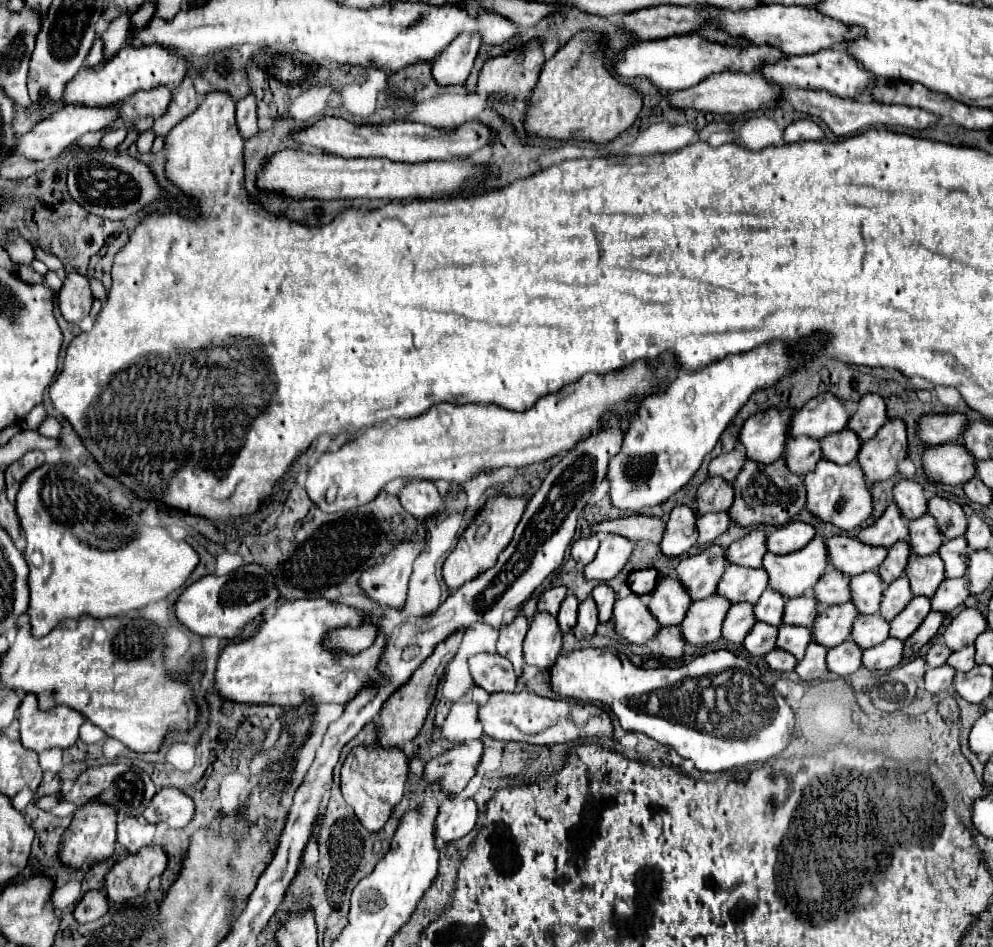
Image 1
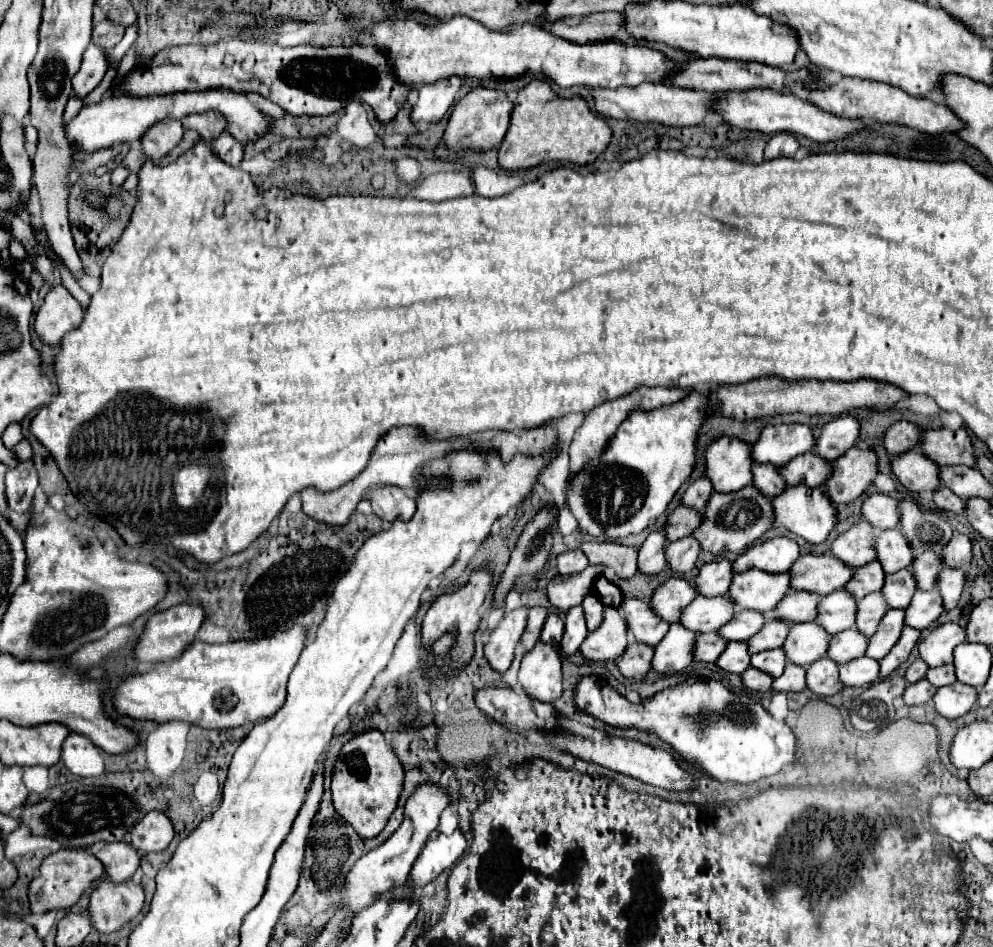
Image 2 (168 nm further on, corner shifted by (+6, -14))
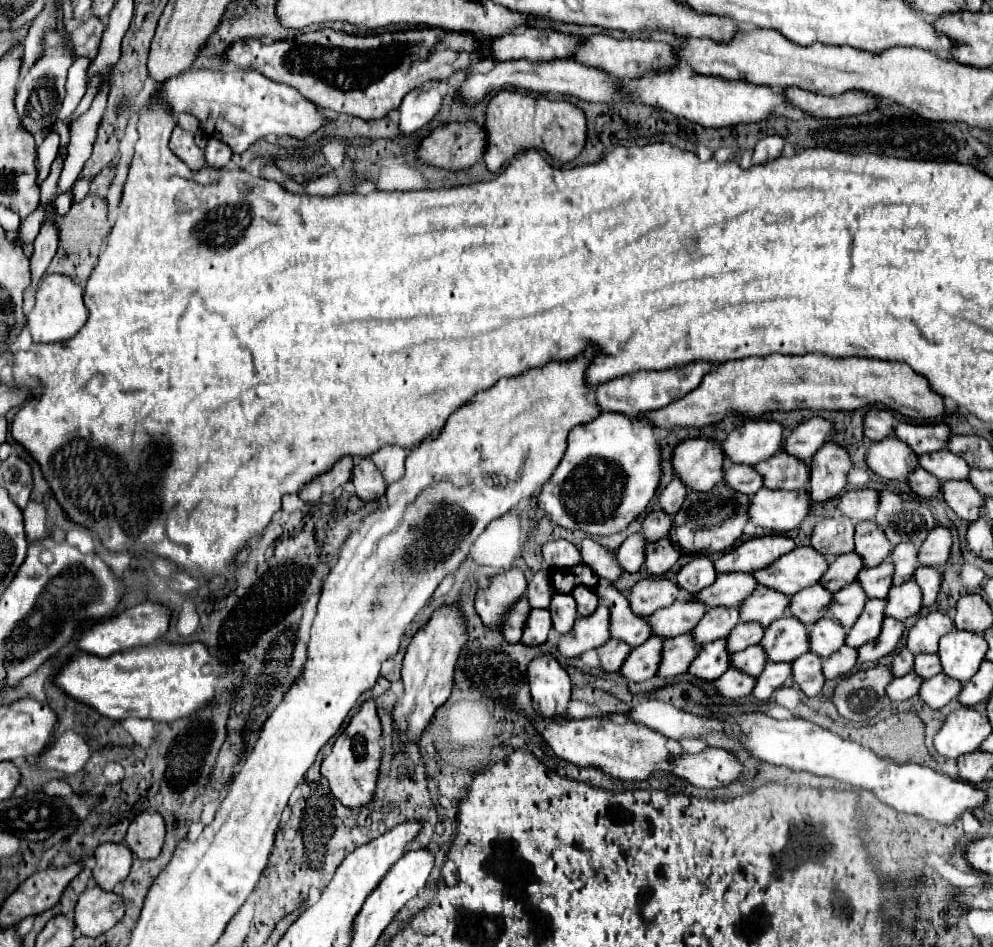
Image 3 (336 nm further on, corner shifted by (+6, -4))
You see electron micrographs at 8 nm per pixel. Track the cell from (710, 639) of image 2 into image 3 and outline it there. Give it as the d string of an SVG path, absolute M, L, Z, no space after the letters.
M684 634L684 636L676 636L672 640L664 640L656 676L668 680L668 678L674 678L674 676L684 674L688 670L688 664L692 662L692 656L696 656L696 652L700 650L700 648L692 648L690 638L692 636Z

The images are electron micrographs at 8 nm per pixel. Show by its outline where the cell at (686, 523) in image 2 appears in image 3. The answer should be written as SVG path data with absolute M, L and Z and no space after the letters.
M650 510L646 518L642 520L642 536L646 542L656 542L664 536L668 536L668 530L672 526L672 518L664 516L660 510Z

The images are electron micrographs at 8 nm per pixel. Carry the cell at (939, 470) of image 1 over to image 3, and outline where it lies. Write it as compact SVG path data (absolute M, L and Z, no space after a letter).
M888 436L880 442L872 442L866 452L868 468L886 480L906 480L906 474L916 468L916 454L904 444L896 440L896 436Z

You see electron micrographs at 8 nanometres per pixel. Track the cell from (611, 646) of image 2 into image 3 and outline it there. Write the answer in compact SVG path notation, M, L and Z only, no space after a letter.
M598 604L594 614L586 616L586 618L578 618L574 622L574 628L568 634L562 634L558 638L556 648L564 658L574 658L586 650L598 648L600 644L604 644L608 640L610 640L608 608L606 608L606 604Z

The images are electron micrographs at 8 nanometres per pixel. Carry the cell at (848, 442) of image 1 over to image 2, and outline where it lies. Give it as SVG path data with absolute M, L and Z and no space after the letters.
M816 452L796 456L788 466L780 468L788 486L806 484L810 488L824 484L832 476L832 462Z

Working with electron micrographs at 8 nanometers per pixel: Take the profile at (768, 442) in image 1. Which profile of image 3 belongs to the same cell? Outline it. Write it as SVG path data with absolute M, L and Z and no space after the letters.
M706 438L684 440L672 448L672 470L688 490L708 492L708 488L722 482L722 468L720 444Z

